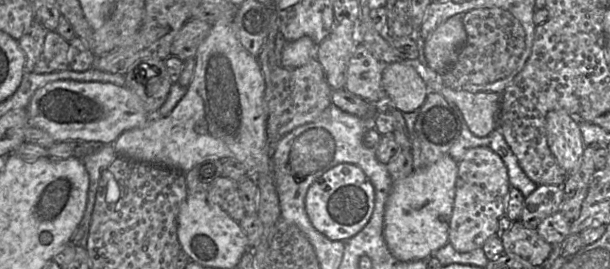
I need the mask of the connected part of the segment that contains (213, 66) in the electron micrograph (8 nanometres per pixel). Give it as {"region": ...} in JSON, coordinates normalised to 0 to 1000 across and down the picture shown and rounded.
{"region":[[[357,74],[325,175],[316,290],[284,413],[270,435],[246,435],[239,461],[203,487],[187,524],[185,546],[193,580],[267,613],[295,639],[307,639],[339,591],[384,587],[400,613],[408,662],[418,673],[420,651],[438,639],[444,606],[438,435],[434,297],[423,219],[393,160],[382,78]]]}

